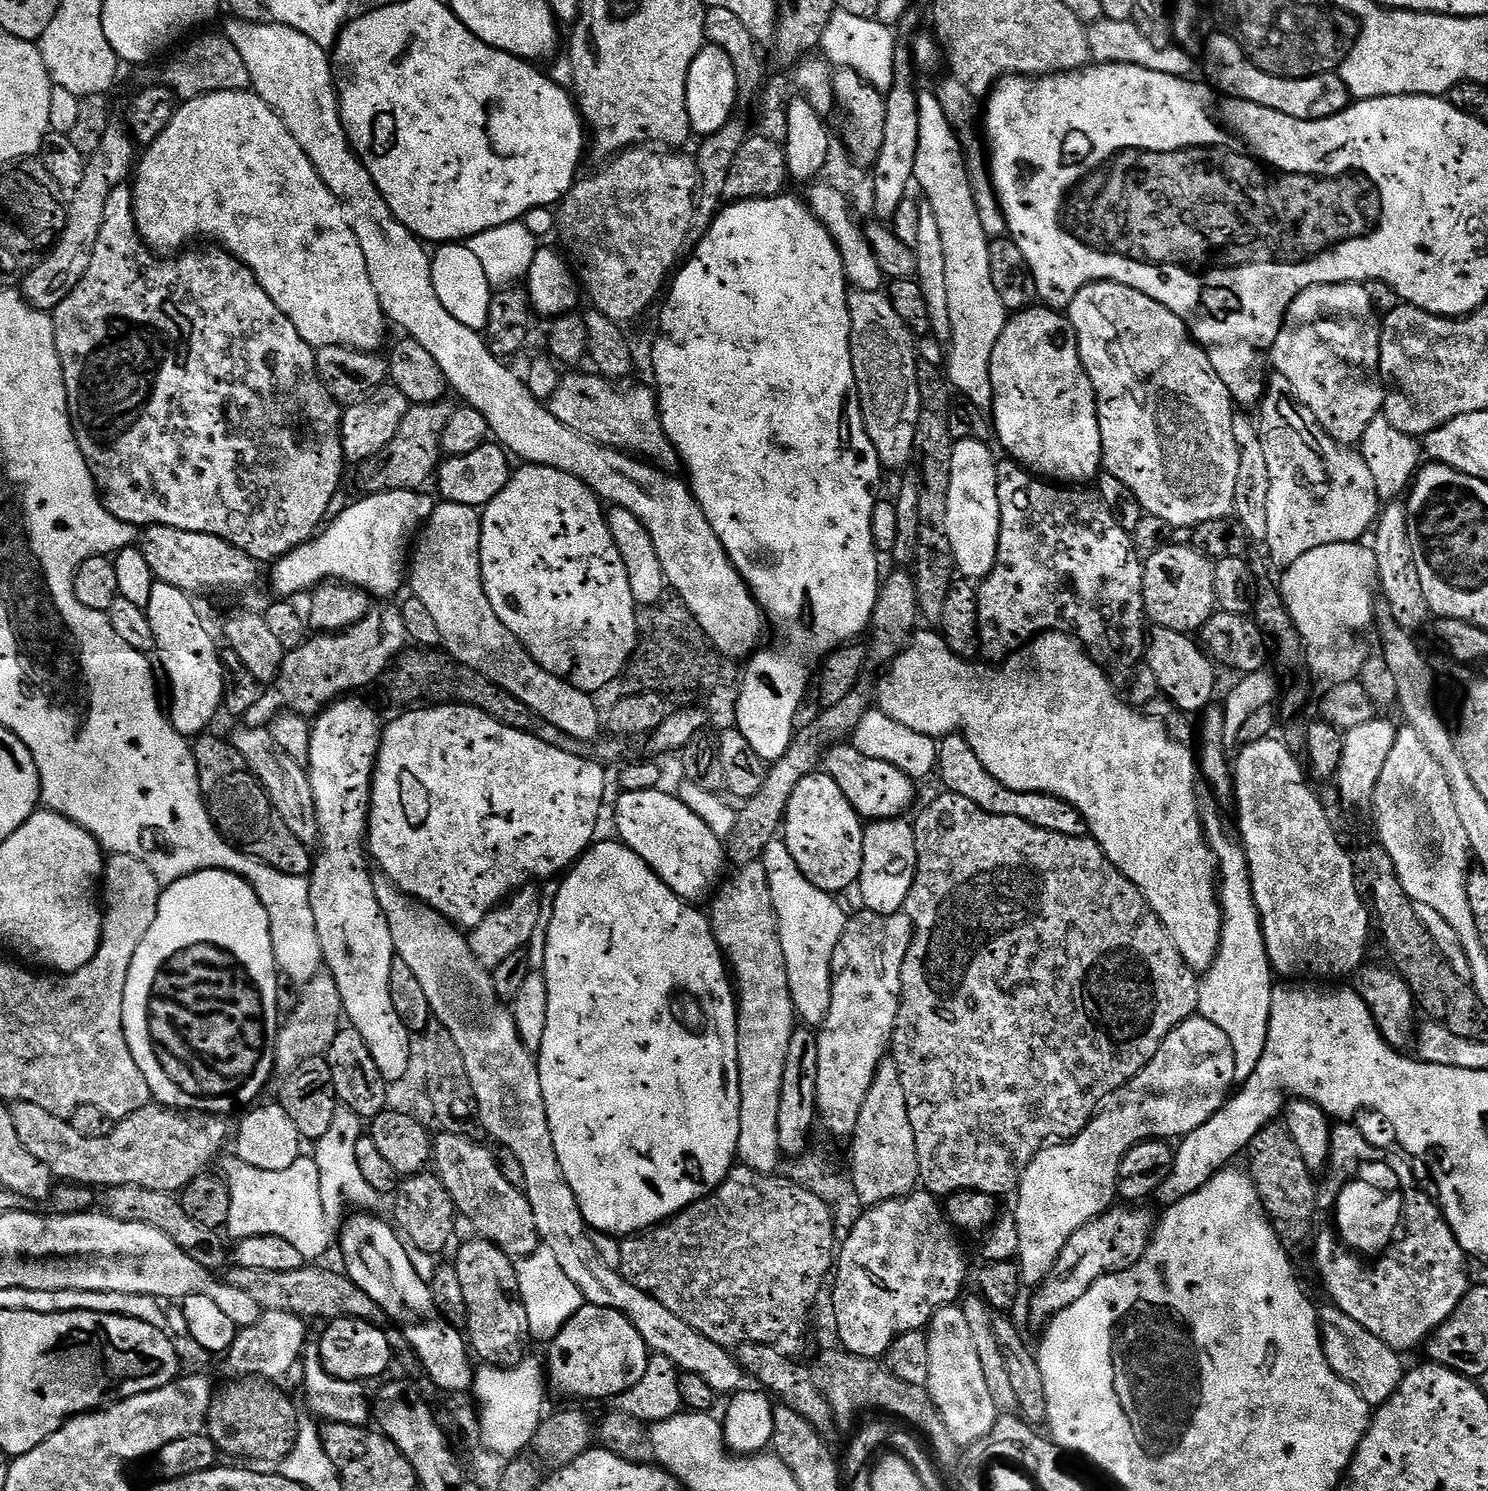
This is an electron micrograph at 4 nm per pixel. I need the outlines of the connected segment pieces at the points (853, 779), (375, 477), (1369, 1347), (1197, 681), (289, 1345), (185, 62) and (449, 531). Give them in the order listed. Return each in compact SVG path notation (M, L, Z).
M841 742L825 753L825 771L838 783L846 800L861 819L875 822L901 817L914 798L915 783L911 777L881 759L866 758L851 744Z
M448 402L438 404L413 404L409 407L406 418L402 418L402 426L398 426L398 434L390 438L383 450L374 458L367 460L365 464L359 465L360 484L365 493L393 492L399 488L409 490L420 490L425 486L428 479L433 479L438 468L436 456L440 451L440 436L444 427L450 422L453 405Z
M1335 1306L1321 1307L1318 1312L1320 1321L1320 1341L1326 1354L1326 1362L1354 1390L1358 1390L1361 1401L1369 1406L1384 1404L1396 1393L1400 1383L1404 1381L1406 1365L1403 1364L1401 1353L1394 1351L1386 1342L1378 1342L1370 1330L1358 1326L1354 1318L1342 1314Z
M1153 627L1151 631L1146 636L1146 654L1148 652L1146 667L1154 674L1157 689L1163 695L1164 692L1168 695L1165 697L1175 708L1189 714L1203 713L1204 709L1213 703L1217 665L1191 635L1169 628Z
M264 1312L254 1322L254 1326L242 1328L237 1331L234 1342L228 1348L224 1360L224 1372L228 1378L259 1378L269 1382L280 1382L280 1379L291 1370L292 1367L301 1363L305 1355L304 1339L308 1332L304 1329L305 1321L293 1314L293 1312Z
M217 34L200 36L193 44L186 45L180 57L165 66L162 84L172 89L181 101L186 101L211 92L246 92L251 89L252 79L250 70L246 70L246 64L242 62L242 54L238 54L227 36Z
M440 502L433 507L432 513L428 515L428 519L424 521L415 537L414 547L410 552L411 595L418 602L422 602L422 606L426 606L426 611L434 618L443 651L456 663L465 664L470 670L478 670L478 674L490 678L490 682L514 694L518 702L530 706L530 710L546 718L550 726L558 726L558 730L562 730L562 734L566 734L571 740L595 741L602 732L602 712L596 709L596 704L592 701L595 699L582 689L575 688L565 677L547 672L492 613L480 578L480 518L481 513L468 505Z

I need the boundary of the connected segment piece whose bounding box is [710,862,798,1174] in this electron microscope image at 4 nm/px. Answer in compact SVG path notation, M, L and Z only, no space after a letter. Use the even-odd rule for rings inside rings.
M757 862L747 864L733 871L732 880L725 879L723 883L715 889L716 897L712 900L712 912L710 919L712 921L712 933L718 942L721 952L724 953L724 959L730 969L731 979L734 981L734 991L736 994L736 1029L738 1030L738 1070L740 1071L740 1125L738 1126L738 1150L736 1155L739 1163L745 1168L755 1172L775 1173L776 1168L782 1161L782 1153L778 1146L778 1102L782 1094L782 1070L786 1070L786 1050L790 1050L790 1038L796 1033L798 1027L798 1017L796 1007L792 1005L792 995L788 985L788 975L786 974L786 958L782 954L782 942L780 941L780 927L776 921L776 911L774 902L770 898L770 886L768 885L768 875L764 869L763 863Z

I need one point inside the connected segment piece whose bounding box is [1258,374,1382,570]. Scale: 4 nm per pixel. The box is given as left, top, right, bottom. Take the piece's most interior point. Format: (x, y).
(1320, 493)

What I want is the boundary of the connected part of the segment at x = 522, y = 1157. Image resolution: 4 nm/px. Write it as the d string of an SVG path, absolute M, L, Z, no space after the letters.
M373 875L372 881L378 906L390 926L396 956L414 970L434 1019L446 1026L462 1054L462 1062L466 1062L483 1131L488 1131L499 1147L510 1150L522 1165L522 1191L528 1197L530 1210L534 1210L534 1226L538 1226L541 1245L558 1258L558 1266L566 1270L566 1278L578 1286L587 1303L625 1316L655 1355L670 1358L680 1372L698 1374L718 1394L741 1391L740 1383L745 1382L746 1375L729 1349L710 1342L694 1326L686 1326L678 1314L670 1314L662 1302L647 1296L638 1286L630 1286L619 1271L610 1269L598 1256L574 1192L562 1174L562 1166L558 1166L558 1154L554 1154L537 1057L522 1042L511 1007L498 998L492 973L474 958L467 935L423 900L406 895L387 876Z

